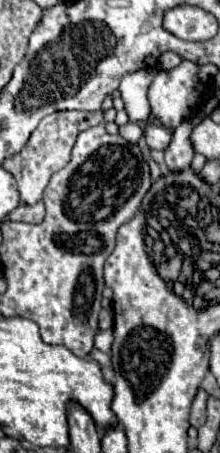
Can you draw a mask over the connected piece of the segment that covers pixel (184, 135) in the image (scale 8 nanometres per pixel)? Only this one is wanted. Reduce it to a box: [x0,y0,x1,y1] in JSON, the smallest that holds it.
[164,121,194,171]

